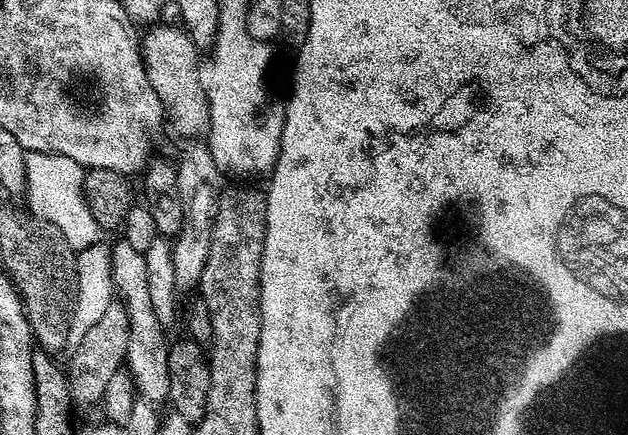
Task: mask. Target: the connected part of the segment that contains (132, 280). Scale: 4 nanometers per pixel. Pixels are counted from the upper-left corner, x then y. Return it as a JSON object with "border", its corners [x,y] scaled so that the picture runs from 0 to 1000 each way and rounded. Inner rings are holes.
{"border":[[[196,554],[180,561],[175,589],[178,591],[178,646],[186,685],[201,703],[207,754],[204,756],[204,793],[199,841],[218,887],[218,901],[228,920],[255,931],[269,920],[269,853],[264,784],[266,766],[260,747],[248,733],[242,710],[240,680],[236,676],[234,621],[229,584],[210,572]]]}

